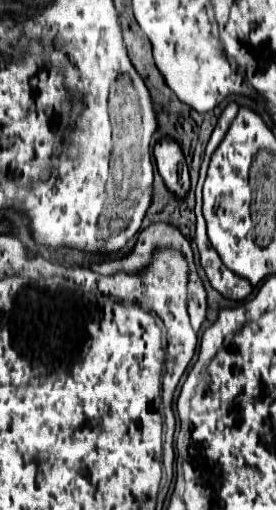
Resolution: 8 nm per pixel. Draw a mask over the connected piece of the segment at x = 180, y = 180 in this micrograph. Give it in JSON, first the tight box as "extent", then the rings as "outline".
{"extent":[155,138,189,198],"outline":[[[163,138],[161,142],[157,142],[155,160],[167,190],[177,198],[185,198],[189,194],[189,172],[177,142],[169,138]]]}

